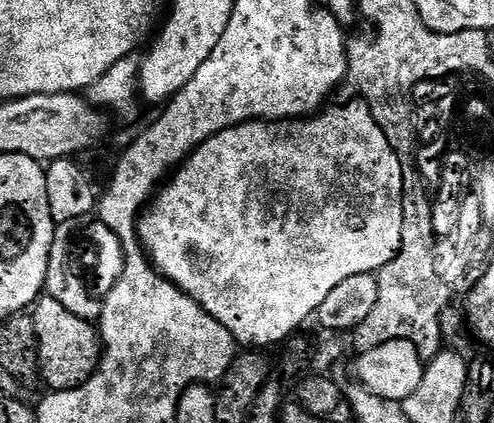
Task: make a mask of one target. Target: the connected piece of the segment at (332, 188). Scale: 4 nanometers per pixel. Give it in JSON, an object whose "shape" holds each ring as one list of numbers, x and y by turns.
{"shape":[[351,100,342,103,341,106,342,108,326,107,324,110,318,111,308,118,294,118,292,120,249,120,245,124,237,124,233,128,223,130,217,136,211,137,210,140,204,140,204,142,185,159,180,167,160,185,159,191,161,191,161,193,159,193,158,196,156,193,156,195,152,197,151,207,137,221,137,238,140,240,142,248,145,249,145,254,149,257,154,269,160,272,166,280,170,280,179,290,186,292,192,300,199,302,199,306,203,310,207,310,207,314,211,314,211,318,215,318,215,322,227,326,227,330,233,336,233,339,237,341,238,345,244,346,246,349,269,350,272,344,278,344,278,346,284,345,286,341,300,329,297,328,300,324,305,324,308,320,312,321,314,317,316,317,319,306,323,306,323,301,327,298,327,294,331,294,331,290,335,290,335,286,339,286,339,282,343,282,347,278,355,278,355,274,377,274,381,268,387,266,387,264,397,256,400,250,403,227,403,166,400,165,400,160,396,156,395,144,388,140,380,128,379,122,373,117,372,110,365,100]]}

